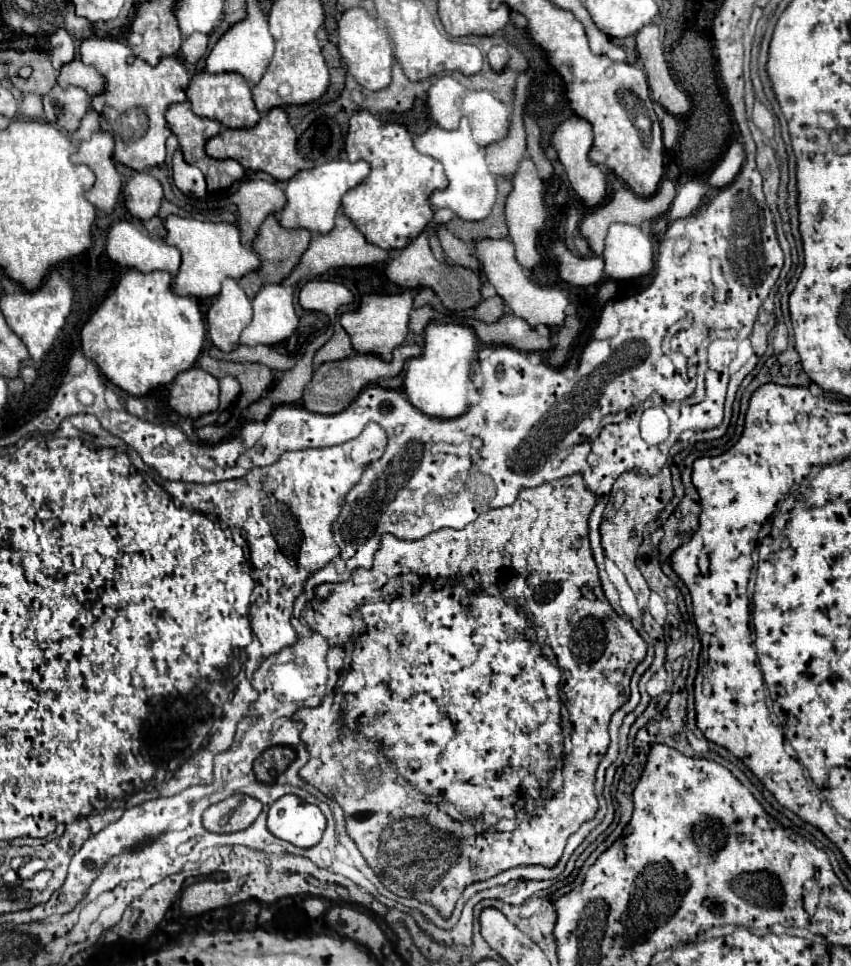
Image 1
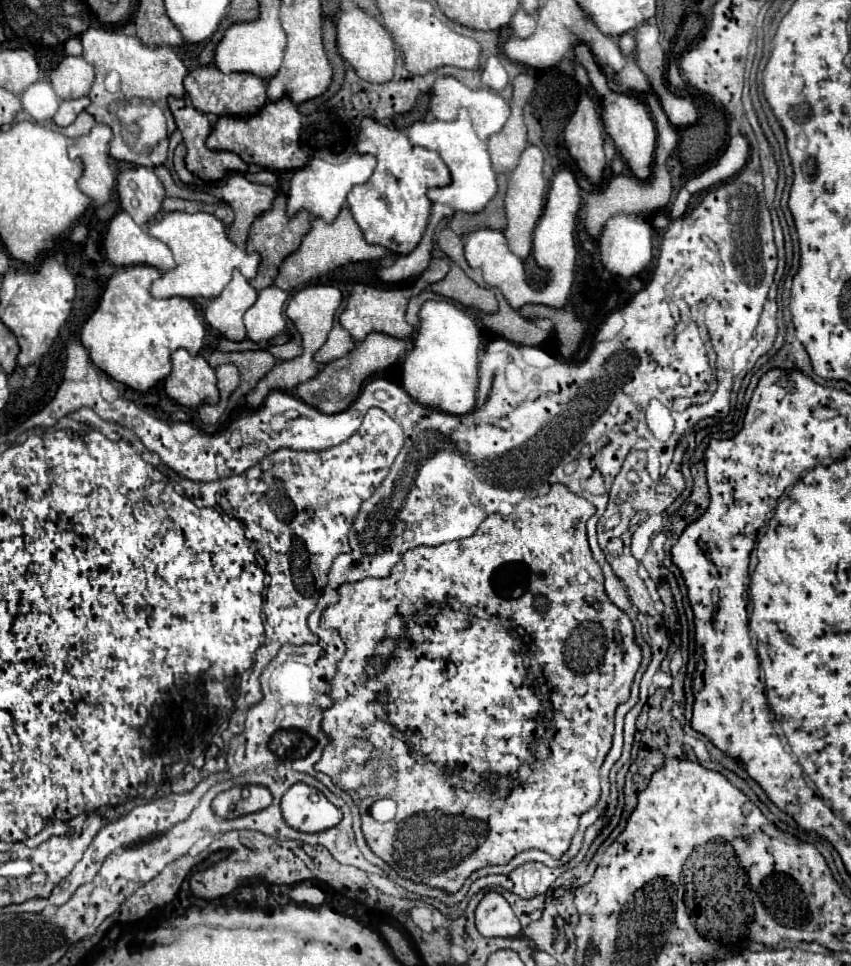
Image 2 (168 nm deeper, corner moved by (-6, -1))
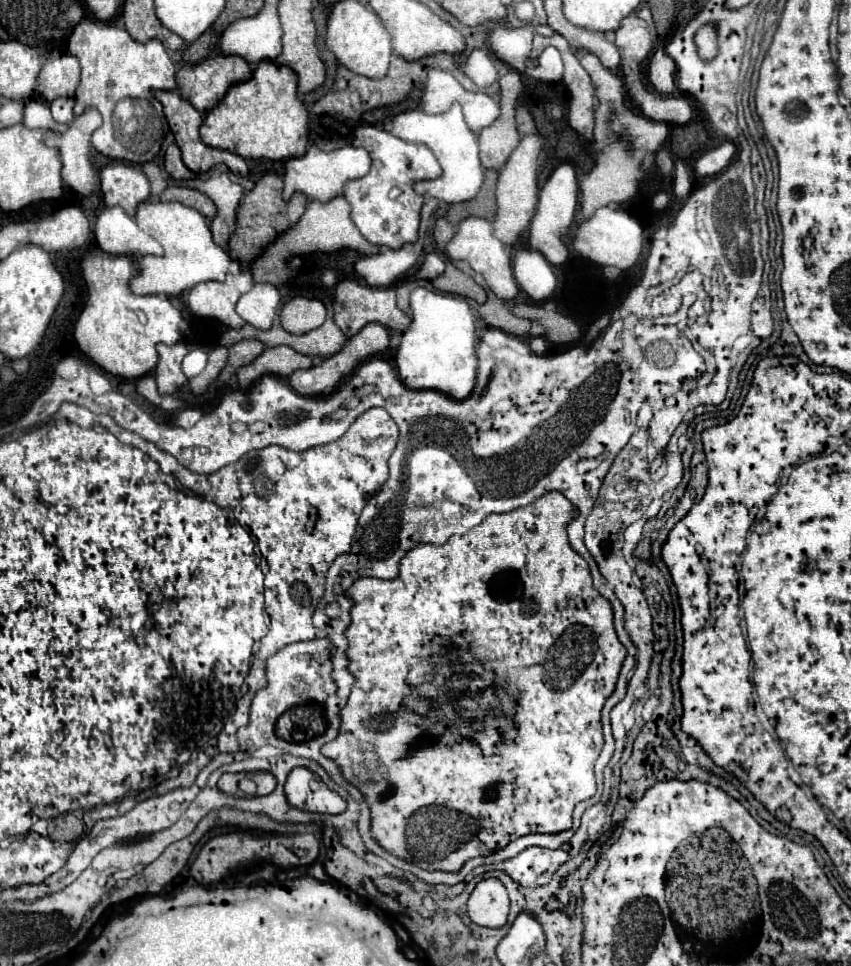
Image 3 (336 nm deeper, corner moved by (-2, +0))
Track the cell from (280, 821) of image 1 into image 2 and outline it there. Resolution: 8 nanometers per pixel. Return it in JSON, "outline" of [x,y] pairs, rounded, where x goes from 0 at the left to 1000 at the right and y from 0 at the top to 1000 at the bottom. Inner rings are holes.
{"outline":[[[345,812],[331,824],[331,845],[345,859],[371,863],[388,859],[402,847],[402,841],[383,828],[378,820],[360,812]]]}

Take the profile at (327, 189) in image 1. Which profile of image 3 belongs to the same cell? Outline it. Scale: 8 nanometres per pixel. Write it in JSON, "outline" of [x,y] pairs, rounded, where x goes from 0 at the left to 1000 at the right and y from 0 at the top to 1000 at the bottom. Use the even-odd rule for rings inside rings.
{"outline":[[[367,150],[355,163],[341,163],[334,169],[334,206],[338,208],[345,198],[355,198],[362,206],[374,206],[381,210],[400,202],[407,187],[428,183],[432,175],[435,175],[435,163],[432,156],[425,152],[409,150],[404,154],[392,154],[390,158],[376,158],[376,154]]]}

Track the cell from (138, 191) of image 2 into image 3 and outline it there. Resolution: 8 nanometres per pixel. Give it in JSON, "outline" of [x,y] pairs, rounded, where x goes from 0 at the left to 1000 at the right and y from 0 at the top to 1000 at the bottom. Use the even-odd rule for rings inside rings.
{"outline":[[[139,169],[125,171],[118,177],[118,198],[125,214],[143,214],[153,225],[157,225],[162,210],[172,208],[176,202],[176,189],[172,181],[157,171]]]}

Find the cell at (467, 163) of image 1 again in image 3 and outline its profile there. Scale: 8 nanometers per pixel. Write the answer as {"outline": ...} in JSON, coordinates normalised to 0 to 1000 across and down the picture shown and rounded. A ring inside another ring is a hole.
{"outline":[[[531,109],[524,117],[515,117],[515,119],[505,119],[505,117],[491,115],[491,113],[475,115],[463,121],[461,138],[465,142],[470,142],[472,146],[503,150],[519,173],[519,181],[515,185],[491,187],[489,192],[484,192],[489,200],[503,202],[503,204],[510,204],[510,206],[517,206],[524,210],[541,210],[541,208],[550,208],[550,206],[559,204],[559,200],[564,198],[564,192],[569,187],[569,175],[566,175],[564,163],[562,163],[562,144],[545,127],[541,109]]]}

